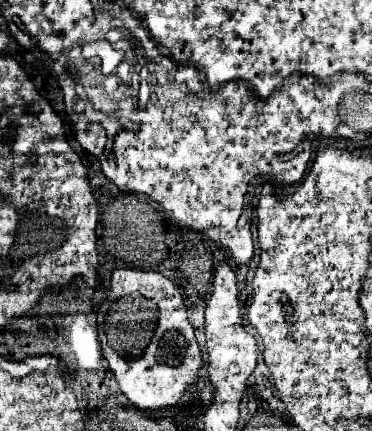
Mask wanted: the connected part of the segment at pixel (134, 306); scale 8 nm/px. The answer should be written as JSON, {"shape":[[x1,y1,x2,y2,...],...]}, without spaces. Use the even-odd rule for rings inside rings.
{"shape":[[115,269,109,299,101,309,109,315,97,317,99,341,121,393,141,411,153,413,177,407,189,385,197,381,203,355,175,283,155,271]]}

